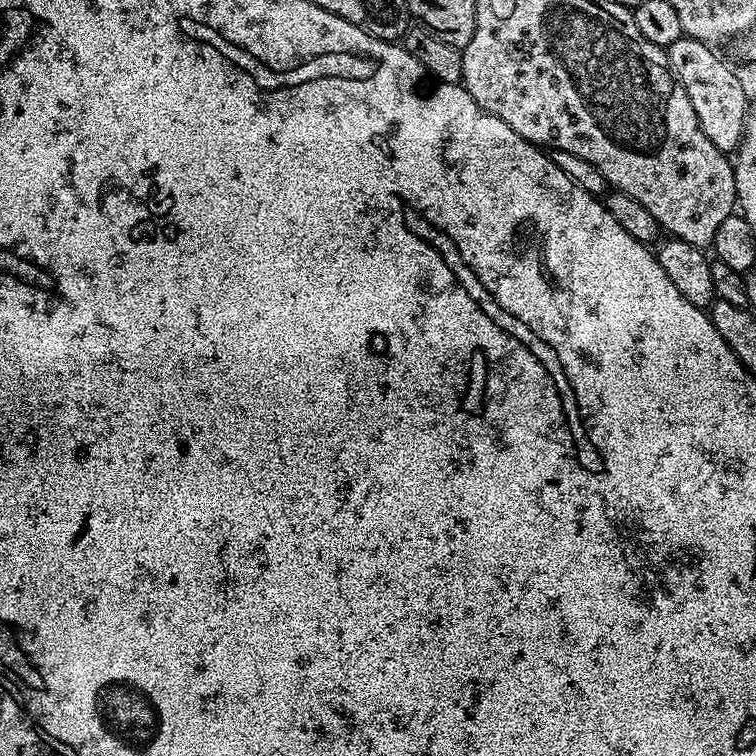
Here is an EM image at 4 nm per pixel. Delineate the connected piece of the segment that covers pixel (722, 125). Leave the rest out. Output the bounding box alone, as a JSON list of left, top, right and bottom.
[666,35,750,154]

